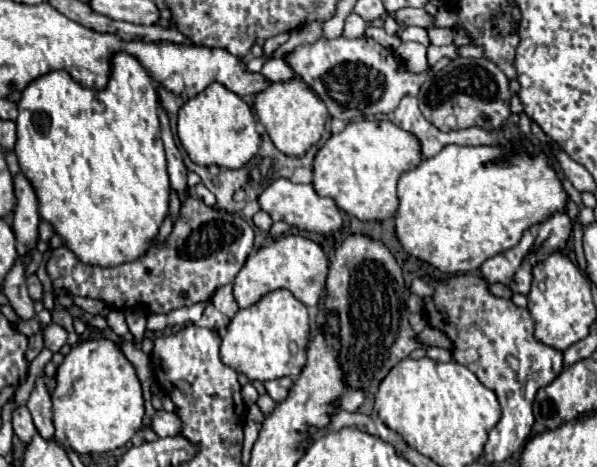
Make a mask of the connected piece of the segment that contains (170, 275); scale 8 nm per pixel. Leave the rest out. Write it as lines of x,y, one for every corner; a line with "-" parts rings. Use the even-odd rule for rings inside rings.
188,196
166,244
158,246
152,242
142,258
114,268
98,268
82,264
66,246
60,246
52,250
46,270
56,294
70,292
74,296
98,298
116,310
130,310
142,304
148,306
150,314
168,314
174,308
202,302
218,288
232,284
252,248
254,230
246,220
-
182,292
188,296
182,298

